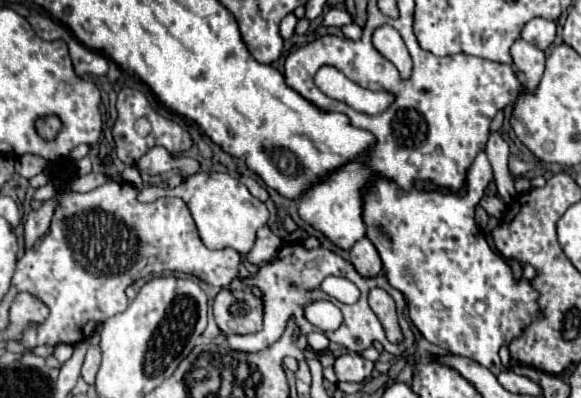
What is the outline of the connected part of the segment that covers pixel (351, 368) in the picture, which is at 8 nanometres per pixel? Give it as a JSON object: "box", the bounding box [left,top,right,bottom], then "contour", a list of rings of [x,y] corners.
{"box":[334,353,374,381],"contour":[[[346,353],[340,355],[334,363],[334,371],[338,381],[364,381],[366,377],[370,377],[374,369],[374,363],[364,359],[358,353]]]}

